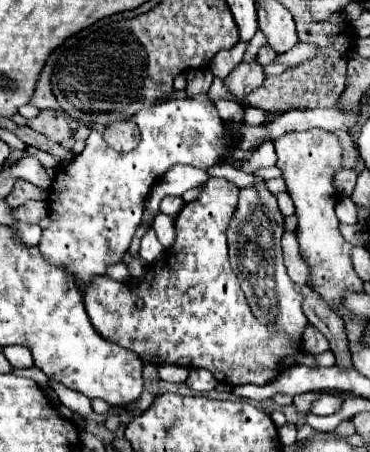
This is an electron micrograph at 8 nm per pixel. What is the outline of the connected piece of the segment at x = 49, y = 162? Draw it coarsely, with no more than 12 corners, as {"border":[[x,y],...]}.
{"border":[[33,146],[26,152],[36,157],[46,168],[56,168],[54,157]]}

